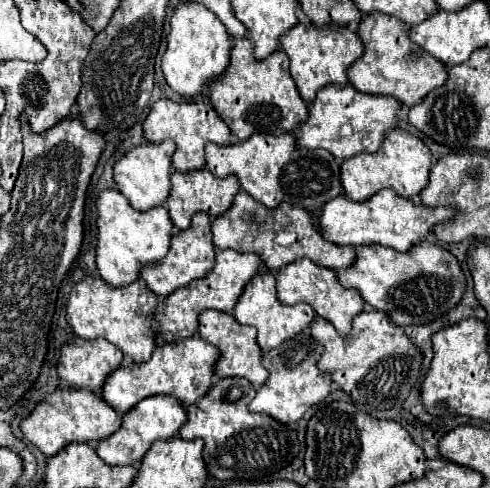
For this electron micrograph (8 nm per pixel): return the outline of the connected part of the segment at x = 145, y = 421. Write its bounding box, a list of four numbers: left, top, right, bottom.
[98,396,186,466]

